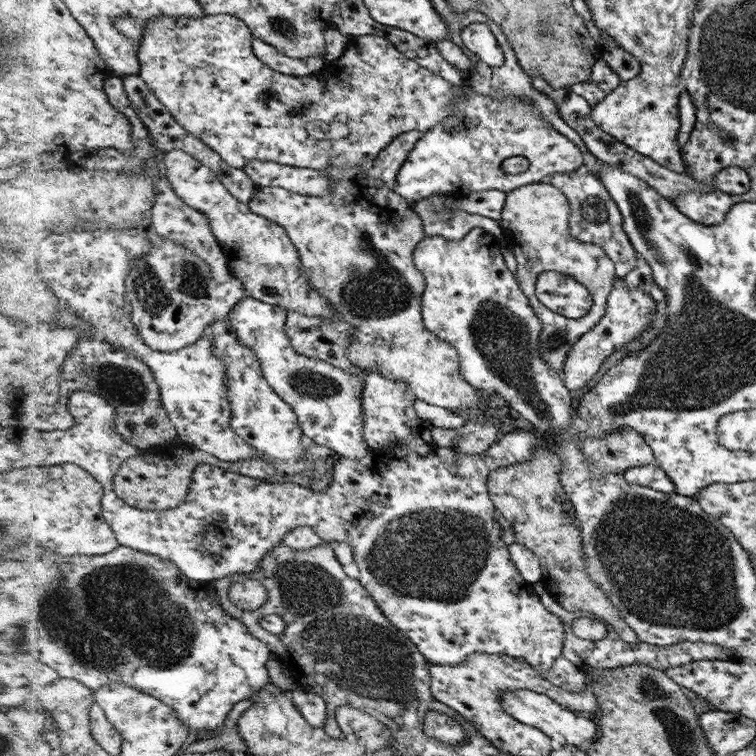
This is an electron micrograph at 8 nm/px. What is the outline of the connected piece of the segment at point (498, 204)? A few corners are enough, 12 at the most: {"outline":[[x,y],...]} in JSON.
{"outline":[[480,190],[457,199],[470,214],[501,220],[507,193]]}

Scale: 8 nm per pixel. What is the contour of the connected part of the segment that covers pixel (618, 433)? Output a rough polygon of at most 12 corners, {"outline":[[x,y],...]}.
{"outline":[[638,430],[592,436],[583,454],[593,470],[624,473],[656,463]]}

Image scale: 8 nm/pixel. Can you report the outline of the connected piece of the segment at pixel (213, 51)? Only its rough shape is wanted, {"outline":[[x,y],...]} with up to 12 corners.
{"outline":[[232,14],[146,23],[141,76],[230,165],[373,162],[462,87],[380,35],[309,76]]}

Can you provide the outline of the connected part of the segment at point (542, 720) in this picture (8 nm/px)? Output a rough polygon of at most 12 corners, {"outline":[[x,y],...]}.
{"outline":[[527,688],[501,694],[504,710],[556,747],[591,744],[592,720]]}

